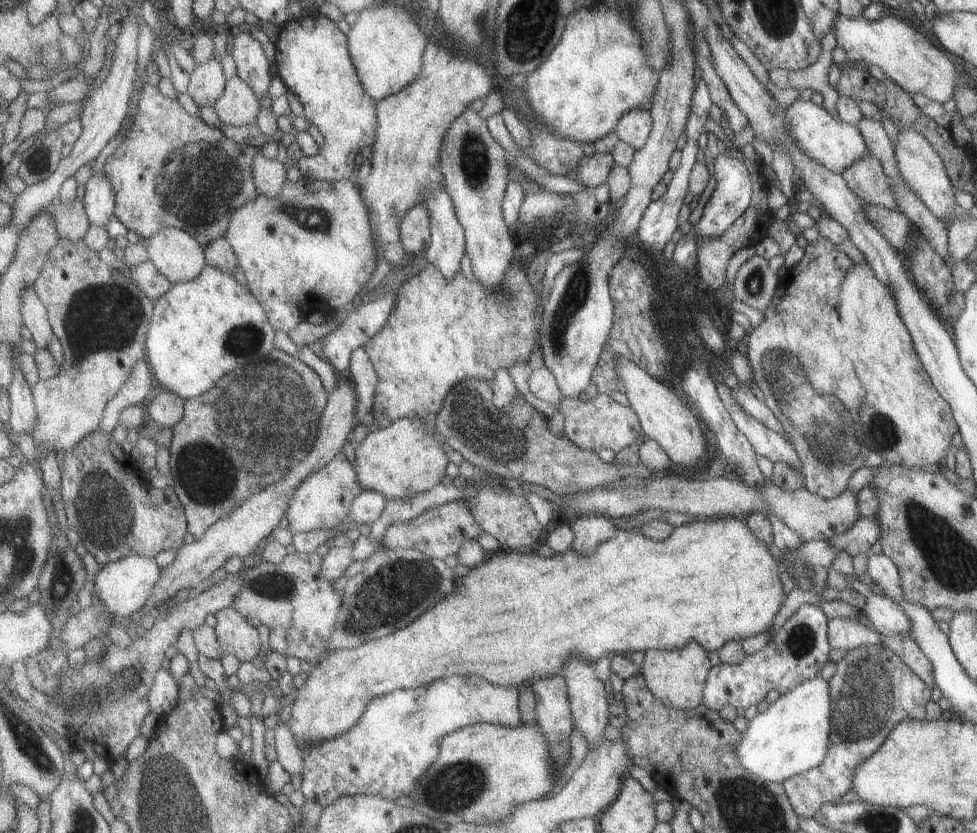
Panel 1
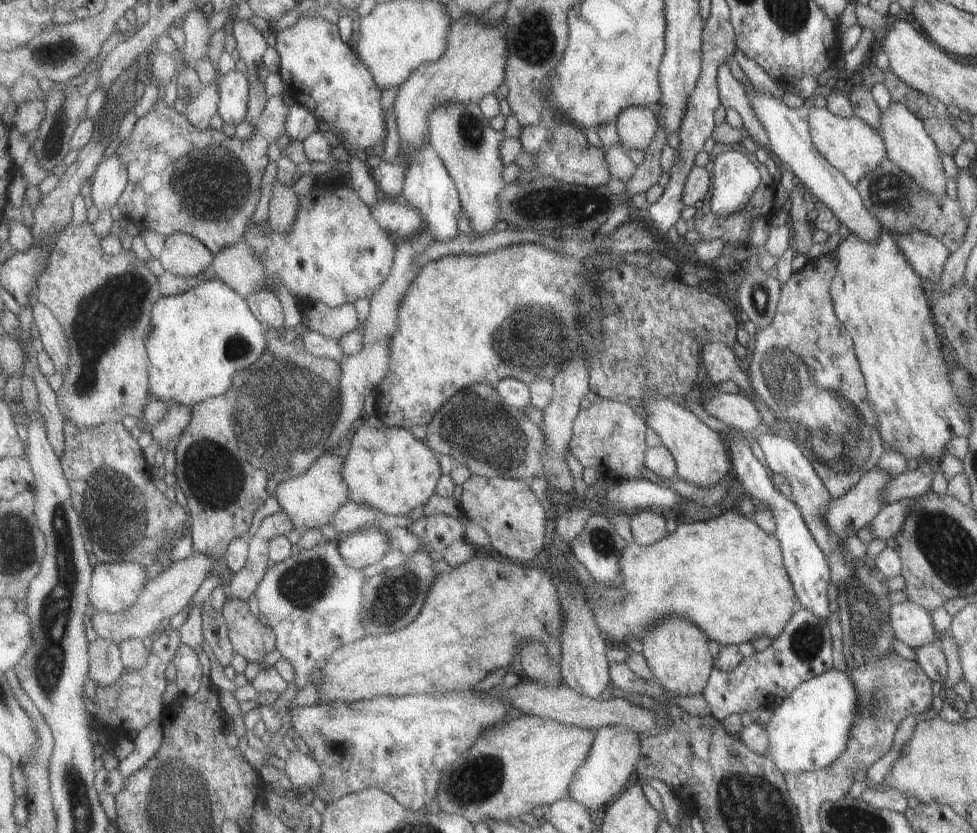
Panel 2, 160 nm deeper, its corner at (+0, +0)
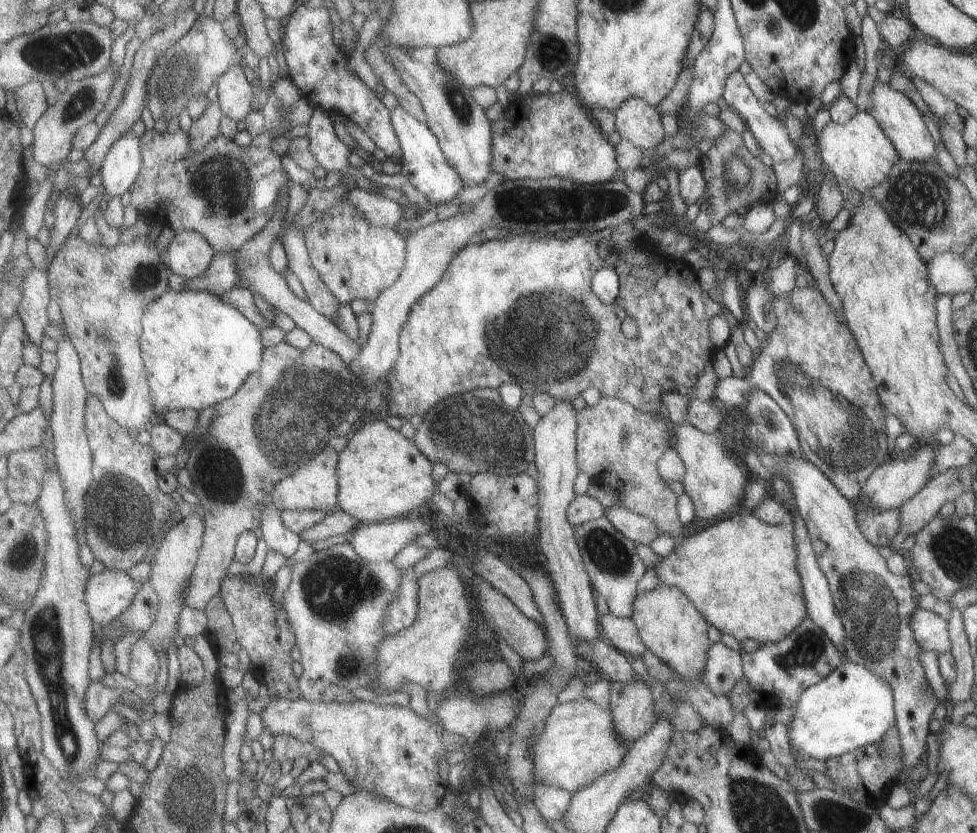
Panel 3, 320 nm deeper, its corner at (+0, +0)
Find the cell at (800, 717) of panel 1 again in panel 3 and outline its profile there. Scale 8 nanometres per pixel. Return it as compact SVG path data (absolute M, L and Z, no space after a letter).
M848 661L831 670L816 684L807 686L792 710L791 722L785 730L786 744L788 750L798 756L794 760L800 762L809 758L834 759L865 744L875 744L895 725L889 684Z

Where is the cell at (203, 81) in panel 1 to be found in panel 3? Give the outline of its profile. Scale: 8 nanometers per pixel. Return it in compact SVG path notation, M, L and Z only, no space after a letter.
M211 102L201 118L192 120L188 134L193 152L205 150L211 140L215 140L217 136L221 135L220 125L223 116L220 103Z

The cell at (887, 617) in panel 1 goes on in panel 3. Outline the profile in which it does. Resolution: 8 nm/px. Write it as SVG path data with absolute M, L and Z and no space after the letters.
M915 608L909 614L907 626L915 644L922 650L933 653L947 652L949 638L947 638L947 622L937 614L921 608Z

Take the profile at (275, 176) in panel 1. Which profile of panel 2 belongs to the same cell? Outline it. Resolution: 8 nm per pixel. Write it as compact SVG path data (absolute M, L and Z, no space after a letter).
M277 178L271 184L271 198L268 207L268 223L275 232L289 234L293 222L299 216L299 197L291 186L281 184Z

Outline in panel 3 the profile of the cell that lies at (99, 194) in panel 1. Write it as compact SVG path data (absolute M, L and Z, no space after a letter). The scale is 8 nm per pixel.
M129 132L119 138L105 156L96 182L101 186L101 191L106 192L108 200L122 196L135 184L143 168L141 150L141 137Z

